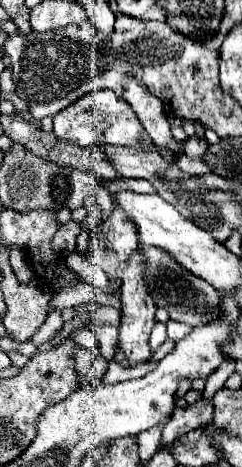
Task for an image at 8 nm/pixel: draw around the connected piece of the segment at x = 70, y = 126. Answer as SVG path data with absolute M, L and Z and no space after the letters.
M94 92L90 96L82 96L82 100L76 100L70 104L70 108L64 108L54 116L54 134L60 140L78 144L78 146L92 146L94 142L112 144L112 146L126 146L134 150L154 150L154 144L150 144L150 138L146 136L146 130L142 128L140 120L136 118L134 110L126 100L116 98L114 92Z

